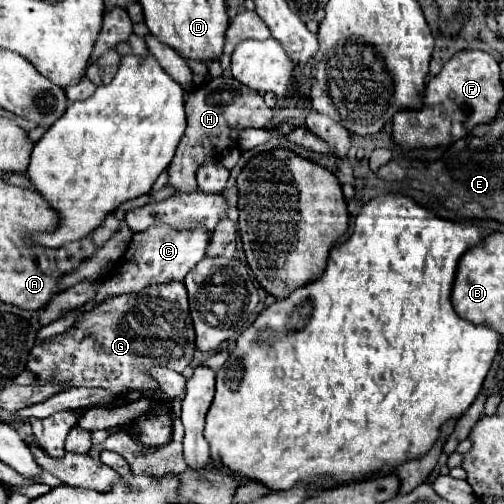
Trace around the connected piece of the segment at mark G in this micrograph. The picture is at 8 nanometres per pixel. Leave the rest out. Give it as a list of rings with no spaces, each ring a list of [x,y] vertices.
[[[184,282],[150,284],[146,290],[136,294],[122,294],[104,300],[94,310],[86,312],[78,322],[52,338],[46,338],[34,346],[28,358],[28,370],[38,376],[40,382],[60,382],[64,386],[98,386],[110,390],[114,396],[122,396],[126,390],[140,390],[144,396],[162,398],[156,380],[148,374],[152,366],[166,366],[174,372],[182,372],[194,354],[194,324],[188,312],[188,296]]]

